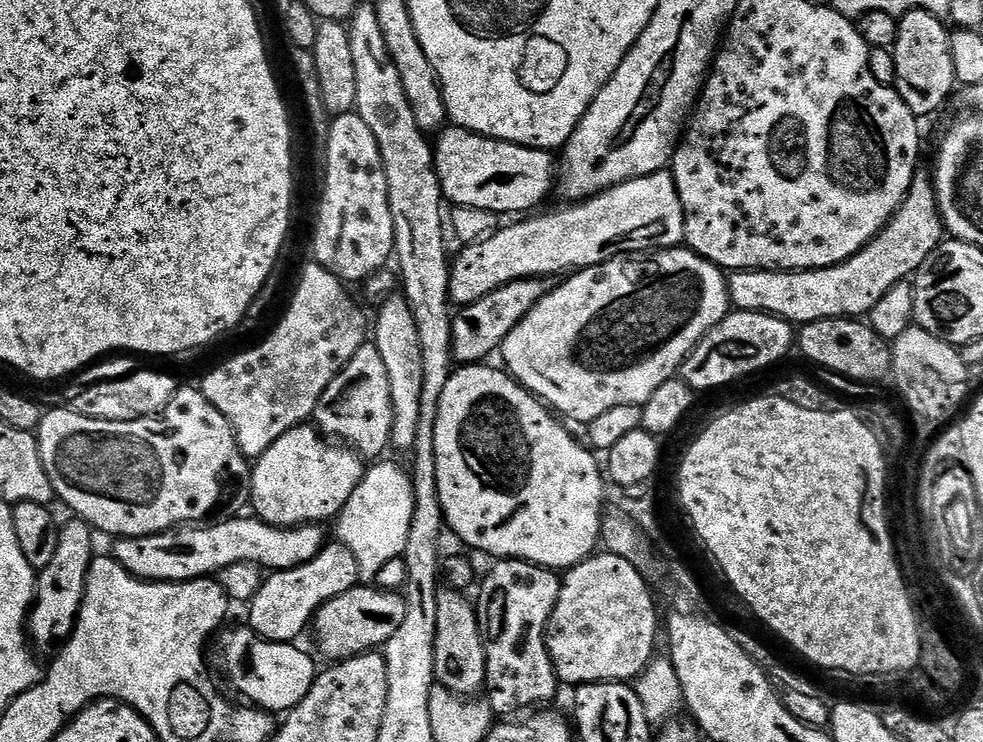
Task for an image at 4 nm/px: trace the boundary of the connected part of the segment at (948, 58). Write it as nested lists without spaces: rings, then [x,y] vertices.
[[[914,9],[899,17],[898,34],[896,35],[896,44],[890,51],[894,58],[896,67],[896,83],[894,85],[897,94],[910,106],[910,110],[917,118],[932,116],[948,99],[952,96],[952,91],[958,88],[956,75],[954,74],[954,58],[950,54],[950,42],[952,37],[949,29],[944,29],[945,21],[934,14],[927,13],[926,10]]]

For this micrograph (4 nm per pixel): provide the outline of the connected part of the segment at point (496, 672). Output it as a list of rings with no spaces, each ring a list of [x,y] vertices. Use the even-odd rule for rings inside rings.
[[[497,559],[488,573],[483,573],[479,581],[480,597],[475,597],[476,617],[486,650],[486,699],[493,713],[500,718],[512,718],[515,712],[548,706],[556,696],[558,681],[552,659],[548,653],[548,620],[552,617],[554,606],[562,583],[561,577],[553,569],[543,568],[525,560]]]

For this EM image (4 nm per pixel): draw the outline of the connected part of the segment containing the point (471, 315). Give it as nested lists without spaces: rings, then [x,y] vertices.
[[[543,276],[515,280],[502,285],[498,290],[486,294],[473,304],[463,305],[452,317],[452,358],[457,365],[467,366],[487,361],[492,351],[503,345],[505,338],[530,314],[530,310],[554,287],[551,279]]]

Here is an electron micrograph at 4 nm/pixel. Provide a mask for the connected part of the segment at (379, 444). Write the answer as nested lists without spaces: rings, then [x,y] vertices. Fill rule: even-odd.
[[[366,342],[356,351],[354,358],[350,358],[350,362],[346,362],[344,369],[332,379],[330,386],[326,386],[314,413],[315,427],[325,437],[336,442],[343,442],[361,457],[376,456],[372,458],[380,458],[387,453],[384,451],[389,451],[392,443],[393,420],[394,412],[390,402],[390,378],[386,378],[386,365],[382,363],[382,354],[378,354],[375,344]]]

